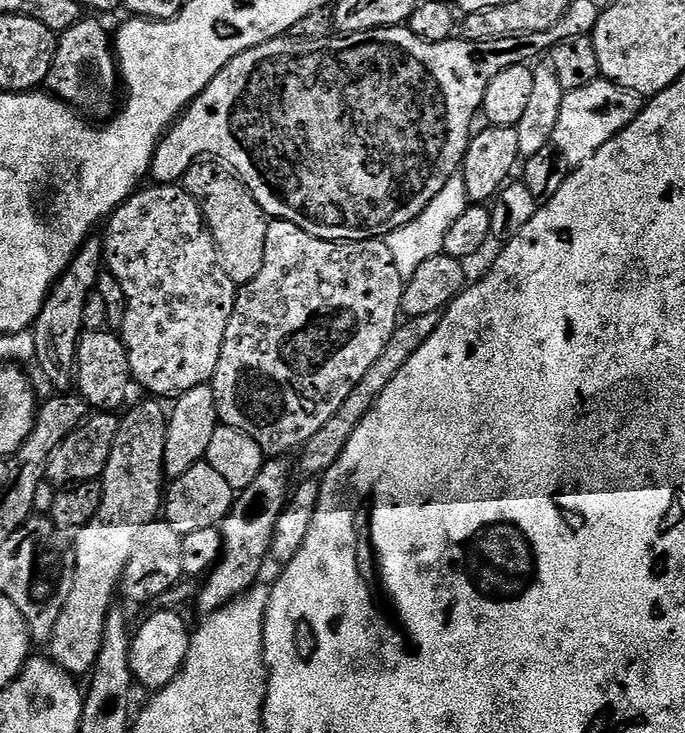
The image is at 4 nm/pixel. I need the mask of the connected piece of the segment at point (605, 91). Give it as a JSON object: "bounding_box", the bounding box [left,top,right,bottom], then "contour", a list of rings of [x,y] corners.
{"bounding_box":[552,78,642,166],"contour":[[[603,78],[582,86],[582,90],[564,93],[562,110],[558,114],[558,126],[554,126],[552,144],[566,158],[569,166],[575,166],[594,158],[610,138],[614,138],[642,111],[642,98],[636,92],[611,84]]]}

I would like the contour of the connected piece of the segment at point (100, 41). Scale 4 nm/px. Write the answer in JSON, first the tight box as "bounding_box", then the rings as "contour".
{"bounding_box":[46,18,118,122],"contour":[[[88,18],[67,28],[56,45],[56,57],[46,81],[47,91],[85,117],[97,116],[100,119],[97,121],[104,122],[113,115],[117,107],[116,84],[118,85],[118,65],[110,32],[98,21]]]}

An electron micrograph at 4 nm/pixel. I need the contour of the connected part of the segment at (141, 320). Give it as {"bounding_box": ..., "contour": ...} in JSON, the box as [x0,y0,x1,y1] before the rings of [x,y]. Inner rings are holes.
{"bounding_box":[102,184,238,398],"contour":[[[156,184],[151,187],[146,189],[145,192],[140,190],[129,196],[112,213],[106,224],[108,233],[102,236],[102,243],[104,245],[103,259],[106,261],[107,271],[111,272],[113,278],[118,282],[118,286],[122,286],[124,320],[118,325],[118,332],[123,339],[124,349],[130,362],[131,379],[135,383],[137,380],[148,391],[145,393],[151,394],[153,397],[172,396],[171,398],[179,398],[184,393],[194,390],[194,386],[202,386],[209,383],[212,375],[218,370],[218,358],[222,354],[222,342],[226,338],[226,326],[230,326],[230,314],[234,314],[234,302],[236,301],[238,285],[230,279],[226,274],[226,270],[222,270],[214,238],[208,233],[208,226],[204,222],[204,215],[200,213],[200,208],[196,205],[196,200],[193,199],[191,194],[176,184]]]}

